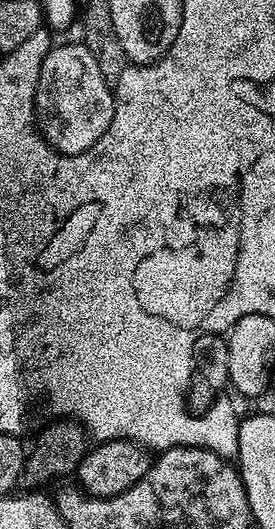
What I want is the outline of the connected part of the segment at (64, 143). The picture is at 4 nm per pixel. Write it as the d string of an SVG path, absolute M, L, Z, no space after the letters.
M56 44L45 55L41 63L41 75L35 88L35 116L37 128L43 134L43 138L59 153L68 153L70 157L78 153L89 151L105 135L109 123L113 123L115 114L116 94L112 86L101 75L101 67L97 67L95 55L82 45L59 45Z

